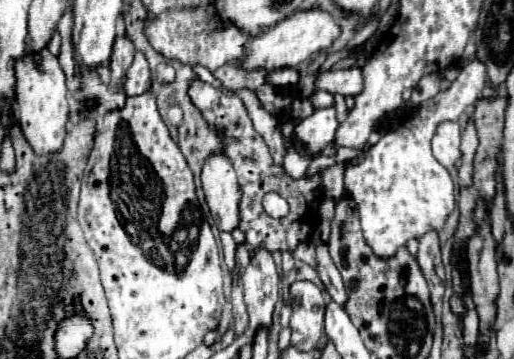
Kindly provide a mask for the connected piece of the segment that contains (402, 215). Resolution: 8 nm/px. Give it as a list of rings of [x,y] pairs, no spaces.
[[[477,59],[471,61],[461,69],[449,89],[421,103],[401,125],[367,149],[363,163],[347,169],[345,187],[357,203],[365,241],[379,259],[389,259],[409,239],[419,239],[427,231],[441,231],[445,227],[447,217],[455,209],[455,187],[449,171],[431,153],[431,139],[439,123],[459,119],[463,111],[477,103],[485,83],[485,65]]]

